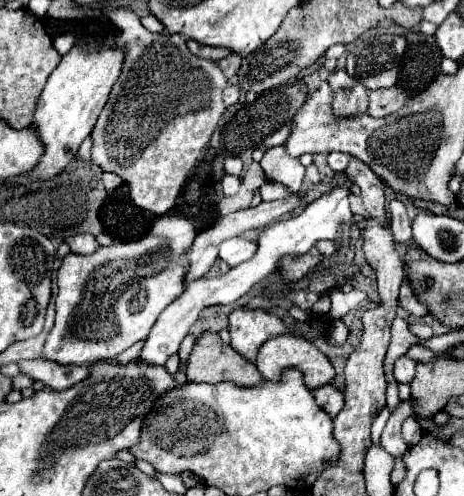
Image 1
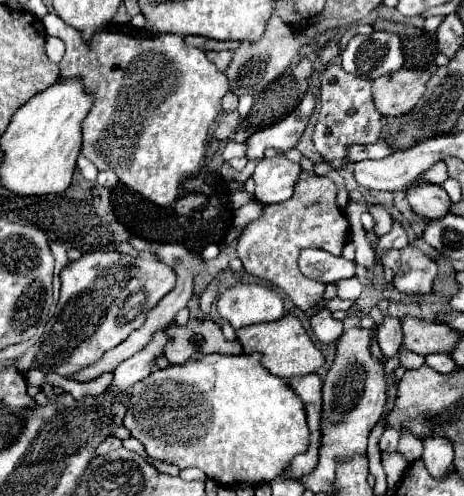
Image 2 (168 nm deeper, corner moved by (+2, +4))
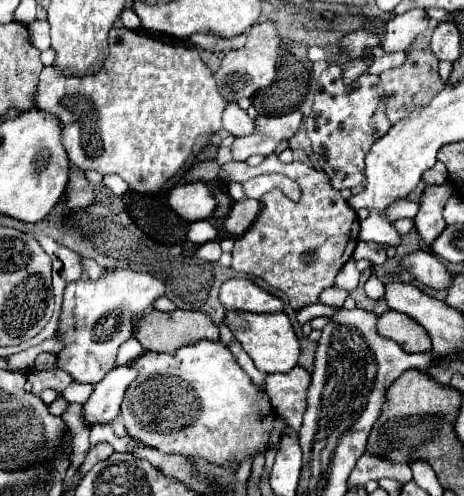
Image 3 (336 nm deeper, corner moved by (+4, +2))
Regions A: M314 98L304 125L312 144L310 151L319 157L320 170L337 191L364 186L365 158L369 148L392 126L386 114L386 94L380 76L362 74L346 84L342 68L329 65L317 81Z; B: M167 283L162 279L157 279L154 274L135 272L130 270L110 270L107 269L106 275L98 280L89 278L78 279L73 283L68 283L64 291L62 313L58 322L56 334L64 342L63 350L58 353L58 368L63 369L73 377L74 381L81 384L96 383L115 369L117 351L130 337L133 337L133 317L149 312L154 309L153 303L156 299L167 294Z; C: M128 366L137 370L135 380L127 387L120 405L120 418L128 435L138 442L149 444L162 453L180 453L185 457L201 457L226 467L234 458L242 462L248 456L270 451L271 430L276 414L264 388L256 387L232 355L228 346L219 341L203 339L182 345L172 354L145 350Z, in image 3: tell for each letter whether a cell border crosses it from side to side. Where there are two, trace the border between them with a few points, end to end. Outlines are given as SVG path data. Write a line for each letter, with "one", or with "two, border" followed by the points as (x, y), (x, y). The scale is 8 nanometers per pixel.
A: one
B: one
C: one

